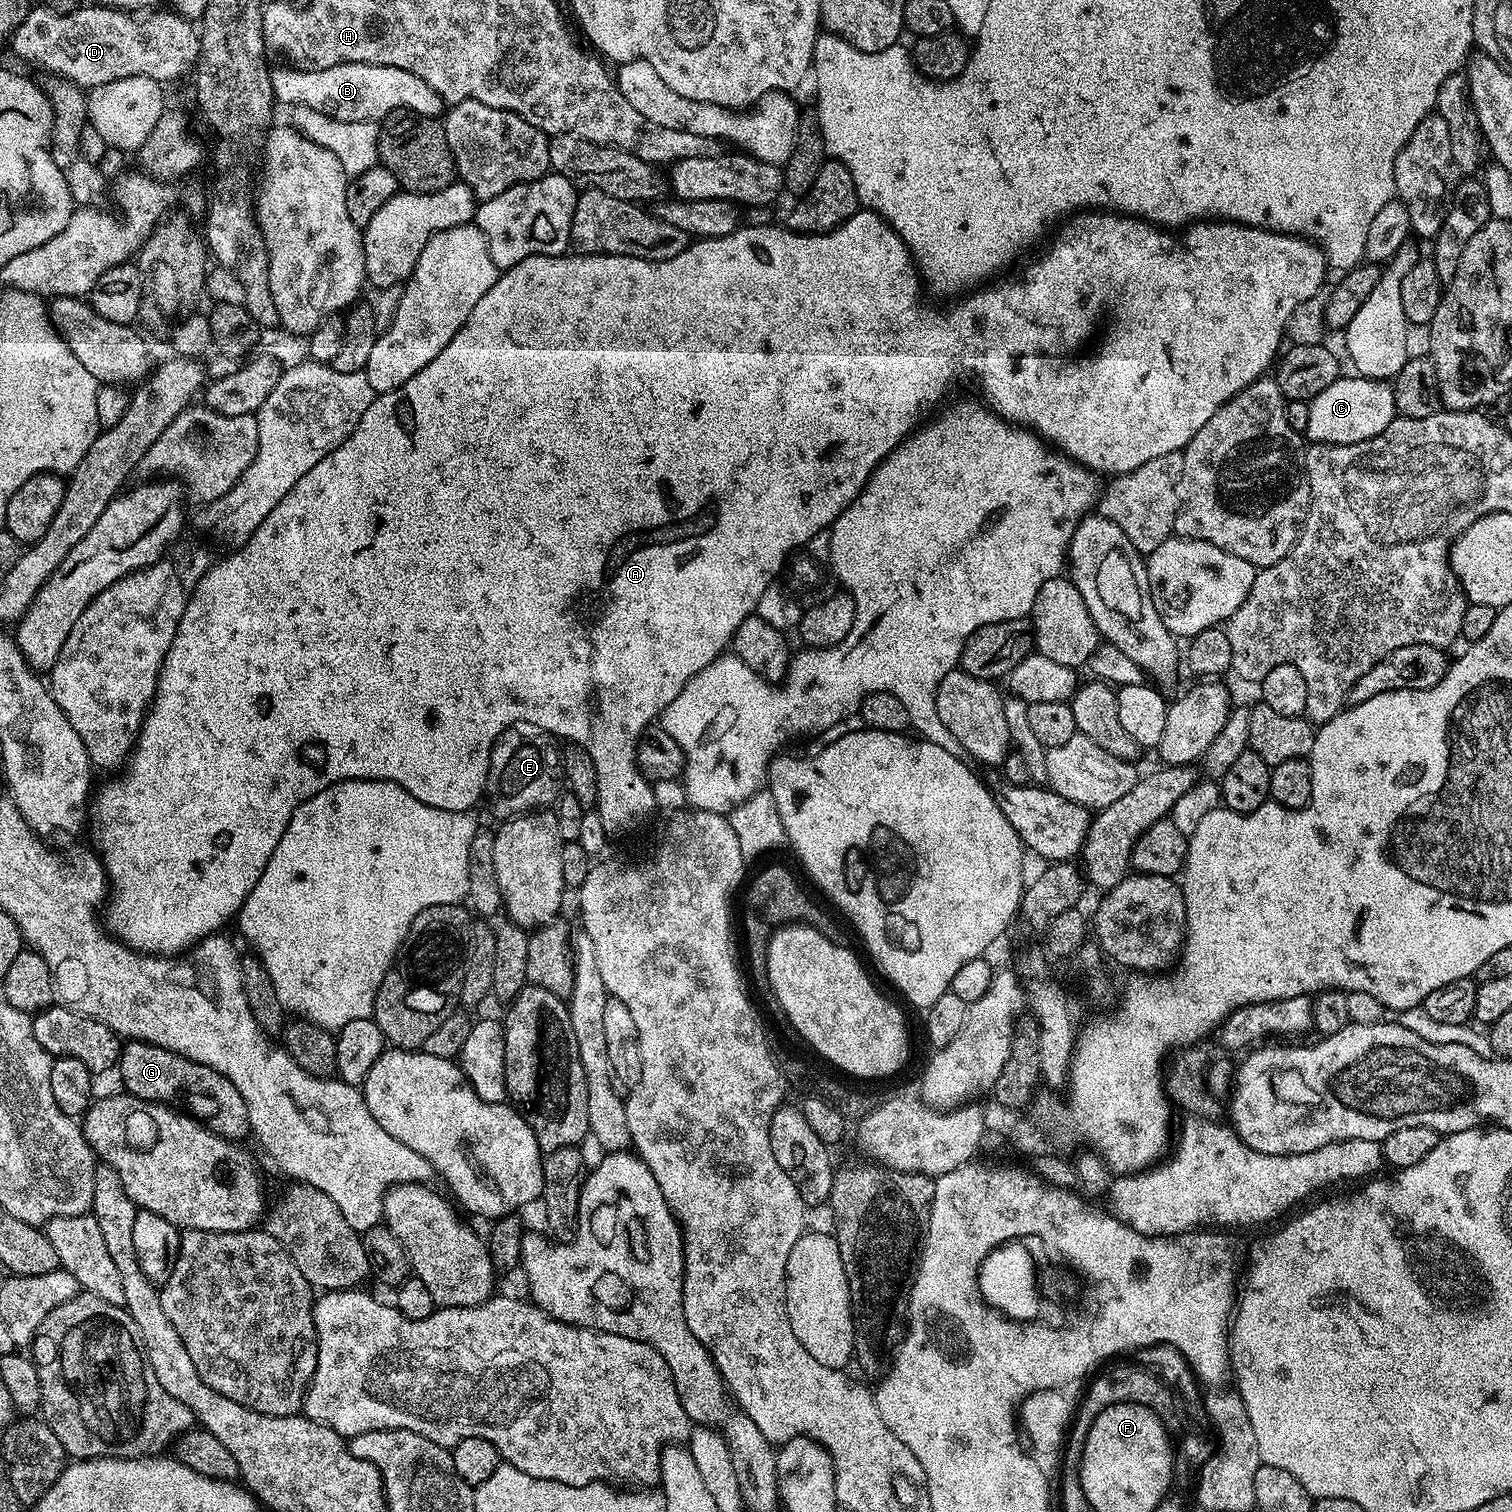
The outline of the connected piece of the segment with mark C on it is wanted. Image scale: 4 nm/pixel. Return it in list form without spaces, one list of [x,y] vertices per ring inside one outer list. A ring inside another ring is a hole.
[[[1355,374],[1341,375],[1322,394],[1313,398],[1308,406],[1310,422],[1308,423],[1307,439],[1314,444],[1353,444],[1366,442],[1392,420],[1397,419],[1398,413],[1394,402],[1394,390],[1387,380],[1367,380],[1365,376]]]

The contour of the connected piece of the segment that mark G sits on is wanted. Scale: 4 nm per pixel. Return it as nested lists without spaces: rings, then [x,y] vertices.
[[[128,1040],[120,1049],[119,1072],[124,1083],[123,1091],[127,1095],[149,1100],[151,1104],[169,1106],[175,1105],[175,1100],[181,1100],[191,1115],[224,1140],[240,1142],[252,1131],[250,1114],[246,1110],[246,1102],[242,1102],[242,1094],[238,1094],[230,1078],[218,1074],[218,1070],[210,1070],[210,1066],[202,1066],[145,1040]]]

